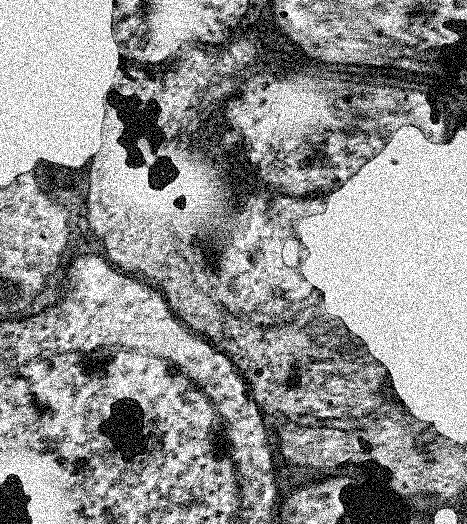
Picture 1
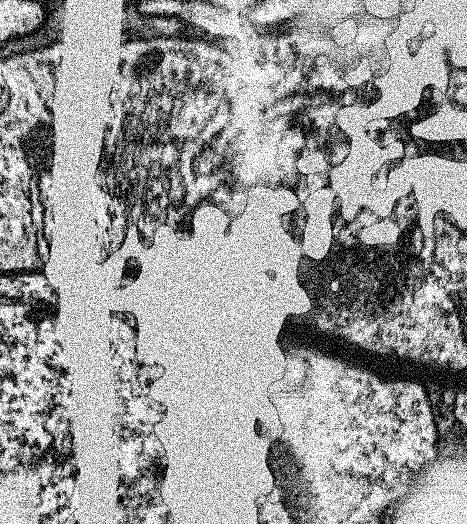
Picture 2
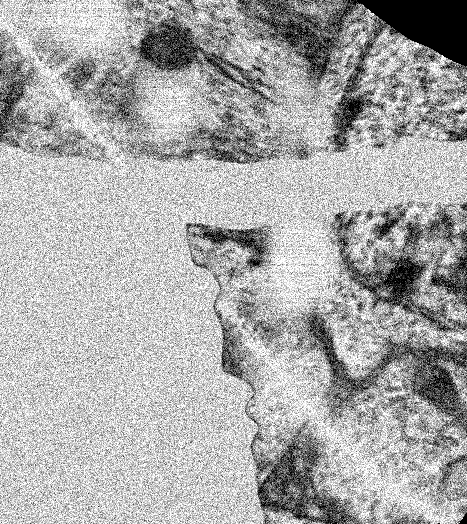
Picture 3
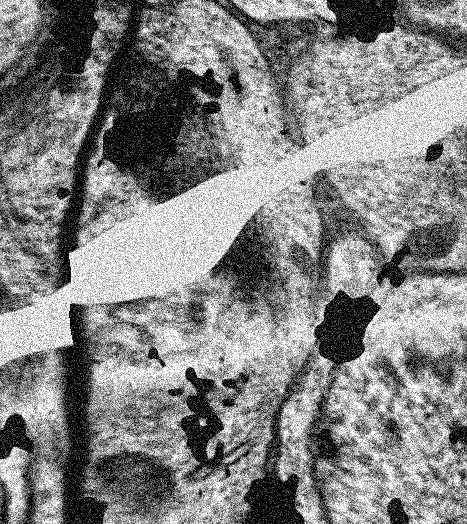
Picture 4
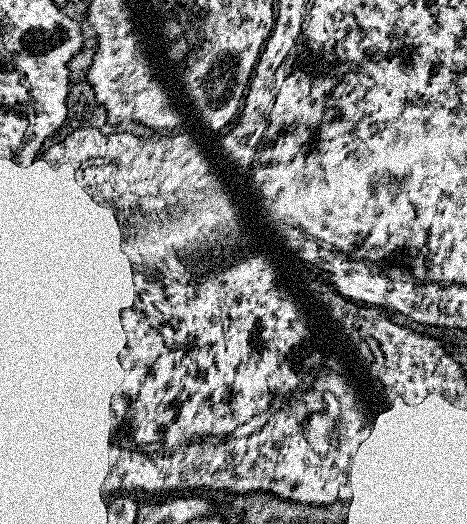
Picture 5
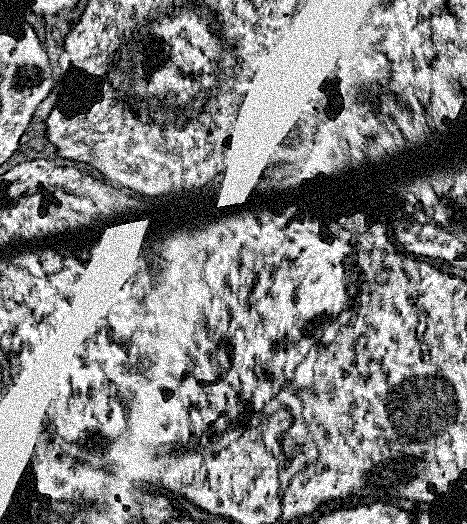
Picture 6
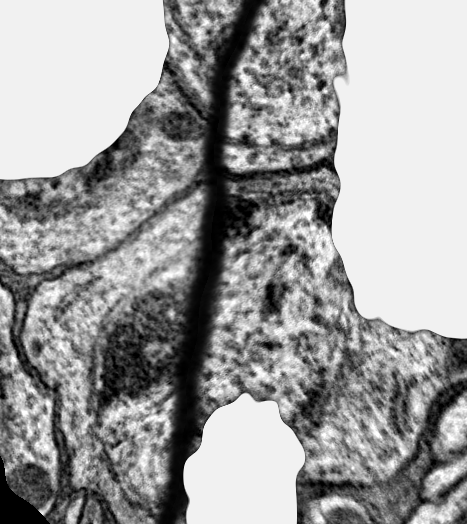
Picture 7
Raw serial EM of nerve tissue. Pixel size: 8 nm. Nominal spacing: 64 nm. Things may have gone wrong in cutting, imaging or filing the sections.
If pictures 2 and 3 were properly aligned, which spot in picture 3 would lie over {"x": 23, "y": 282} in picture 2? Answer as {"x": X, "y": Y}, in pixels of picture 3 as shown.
{"x": 336, "y": 89}

